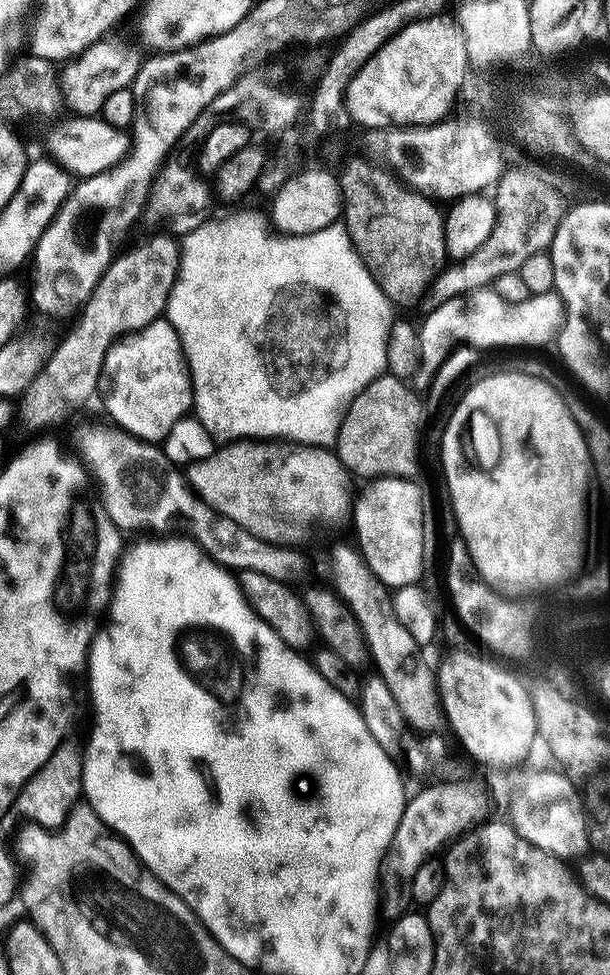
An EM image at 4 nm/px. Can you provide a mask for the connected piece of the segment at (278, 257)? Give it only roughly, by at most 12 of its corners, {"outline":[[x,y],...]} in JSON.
{"outline":[[343,223],[179,241],[213,438],[331,449],[394,305]]}

